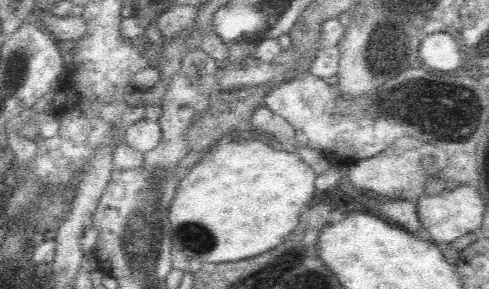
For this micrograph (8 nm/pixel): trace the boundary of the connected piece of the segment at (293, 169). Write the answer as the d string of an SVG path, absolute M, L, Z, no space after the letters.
M236 136L220 138L218 144L212 146L200 160L190 164L180 180L182 182L176 188L176 196L168 212L172 224L172 246L186 254L188 260L196 258L202 264L214 266L256 258L280 246L300 224L304 208L308 208L308 202L316 192L316 174L298 158L298 154L274 150L264 142L242 140Z

